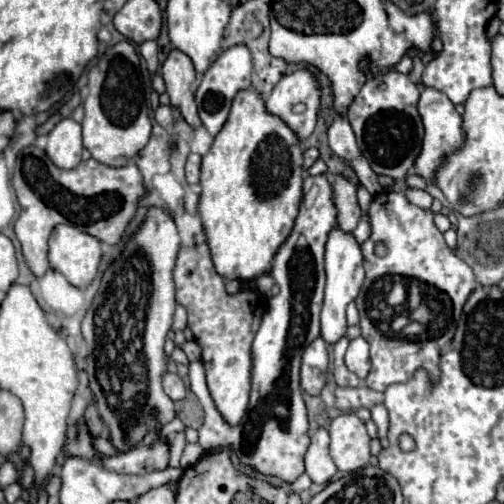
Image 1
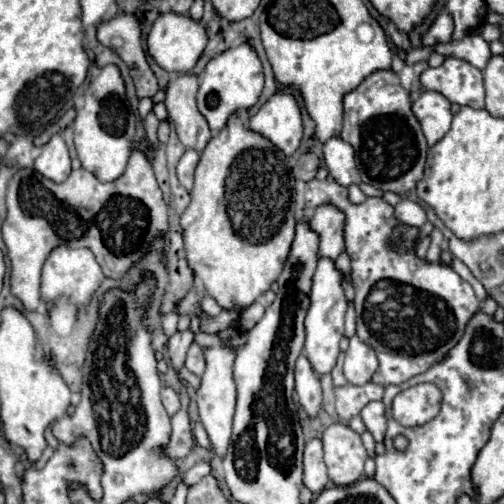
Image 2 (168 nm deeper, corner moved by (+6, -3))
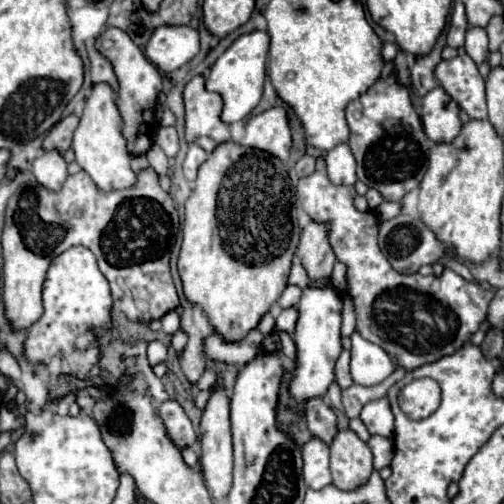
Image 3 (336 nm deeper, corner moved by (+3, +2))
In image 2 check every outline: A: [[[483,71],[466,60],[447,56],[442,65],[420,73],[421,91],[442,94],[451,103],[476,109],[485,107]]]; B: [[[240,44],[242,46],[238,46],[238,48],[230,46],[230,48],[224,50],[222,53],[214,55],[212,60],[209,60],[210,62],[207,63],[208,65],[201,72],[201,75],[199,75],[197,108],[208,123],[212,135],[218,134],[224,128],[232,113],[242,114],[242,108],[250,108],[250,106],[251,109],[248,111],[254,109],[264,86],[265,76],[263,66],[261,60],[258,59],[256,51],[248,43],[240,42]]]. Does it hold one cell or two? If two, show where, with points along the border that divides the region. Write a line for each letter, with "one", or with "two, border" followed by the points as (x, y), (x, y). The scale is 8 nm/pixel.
A: one
B: one

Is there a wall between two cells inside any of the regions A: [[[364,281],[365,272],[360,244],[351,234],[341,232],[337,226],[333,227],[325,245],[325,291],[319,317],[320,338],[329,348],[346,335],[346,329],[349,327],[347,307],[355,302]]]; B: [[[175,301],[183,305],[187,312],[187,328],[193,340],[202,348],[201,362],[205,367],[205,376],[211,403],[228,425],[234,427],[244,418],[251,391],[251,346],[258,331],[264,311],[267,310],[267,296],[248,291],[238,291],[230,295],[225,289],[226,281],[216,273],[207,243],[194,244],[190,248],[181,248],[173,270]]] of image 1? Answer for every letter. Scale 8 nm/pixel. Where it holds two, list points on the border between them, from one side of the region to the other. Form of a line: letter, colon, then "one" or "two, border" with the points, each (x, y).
A: one
B: one

